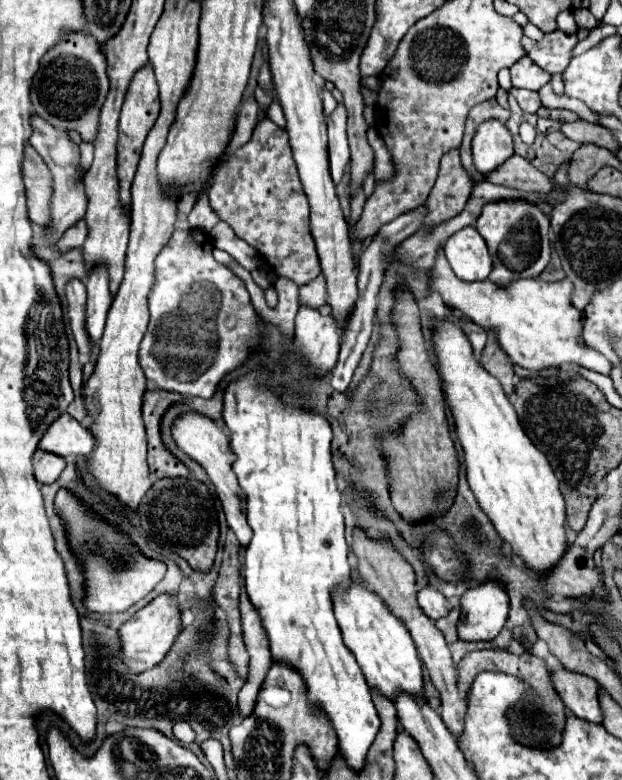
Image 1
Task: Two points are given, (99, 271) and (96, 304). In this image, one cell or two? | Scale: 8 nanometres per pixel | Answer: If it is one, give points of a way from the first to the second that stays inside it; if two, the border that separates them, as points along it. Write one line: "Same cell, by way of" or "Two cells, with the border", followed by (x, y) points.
Same cell, by way of (101, 282)

